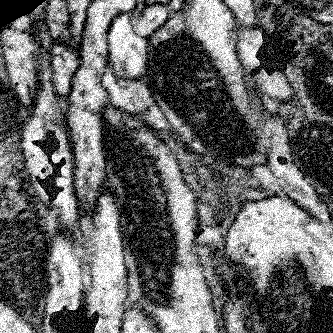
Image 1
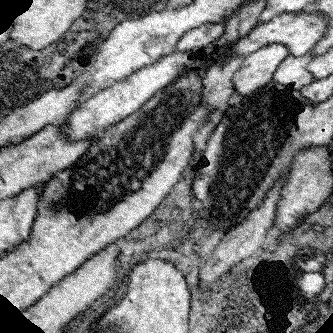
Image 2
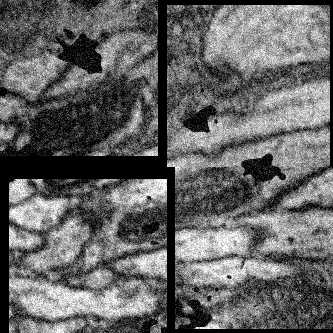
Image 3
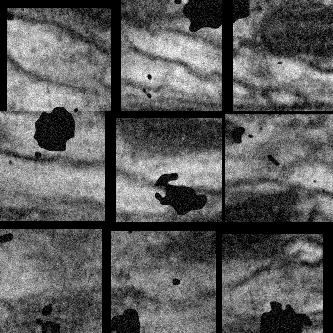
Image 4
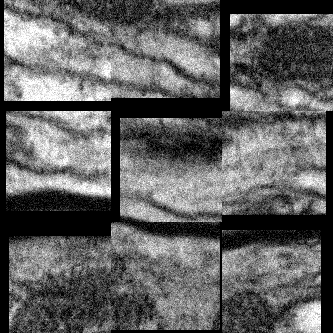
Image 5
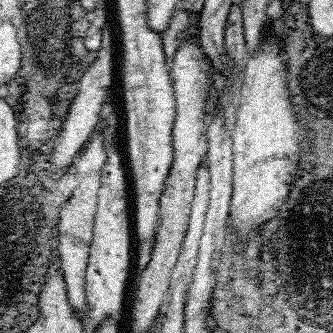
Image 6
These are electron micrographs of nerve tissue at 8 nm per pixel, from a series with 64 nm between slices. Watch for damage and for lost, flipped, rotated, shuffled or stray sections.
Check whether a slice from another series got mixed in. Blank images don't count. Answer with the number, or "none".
none

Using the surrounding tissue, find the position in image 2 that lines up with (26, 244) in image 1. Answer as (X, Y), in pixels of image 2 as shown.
(20, 82)

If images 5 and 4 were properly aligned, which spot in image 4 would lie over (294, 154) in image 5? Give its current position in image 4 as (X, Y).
(304, 147)

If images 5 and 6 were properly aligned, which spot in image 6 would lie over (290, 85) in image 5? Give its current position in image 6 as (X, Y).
(78, 47)

